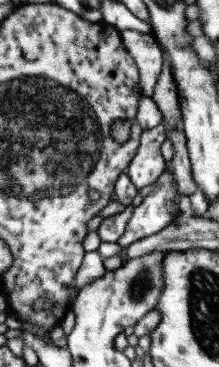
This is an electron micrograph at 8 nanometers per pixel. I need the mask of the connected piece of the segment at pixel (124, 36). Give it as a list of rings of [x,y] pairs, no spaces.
[[[120,30],[119,35],[126,49],[132,57],[138,72],[138,90],[144,97],[152,96],[154,83],[162,72],[163,57],[155,36],[135,30]]]

